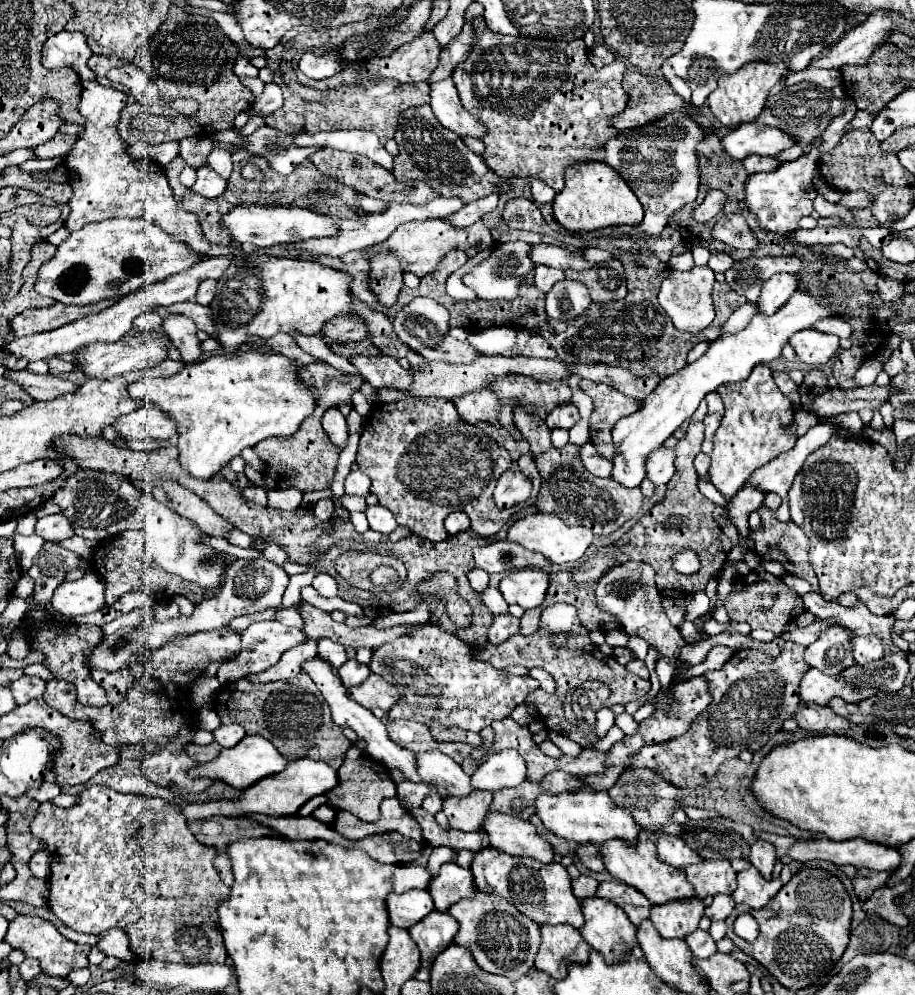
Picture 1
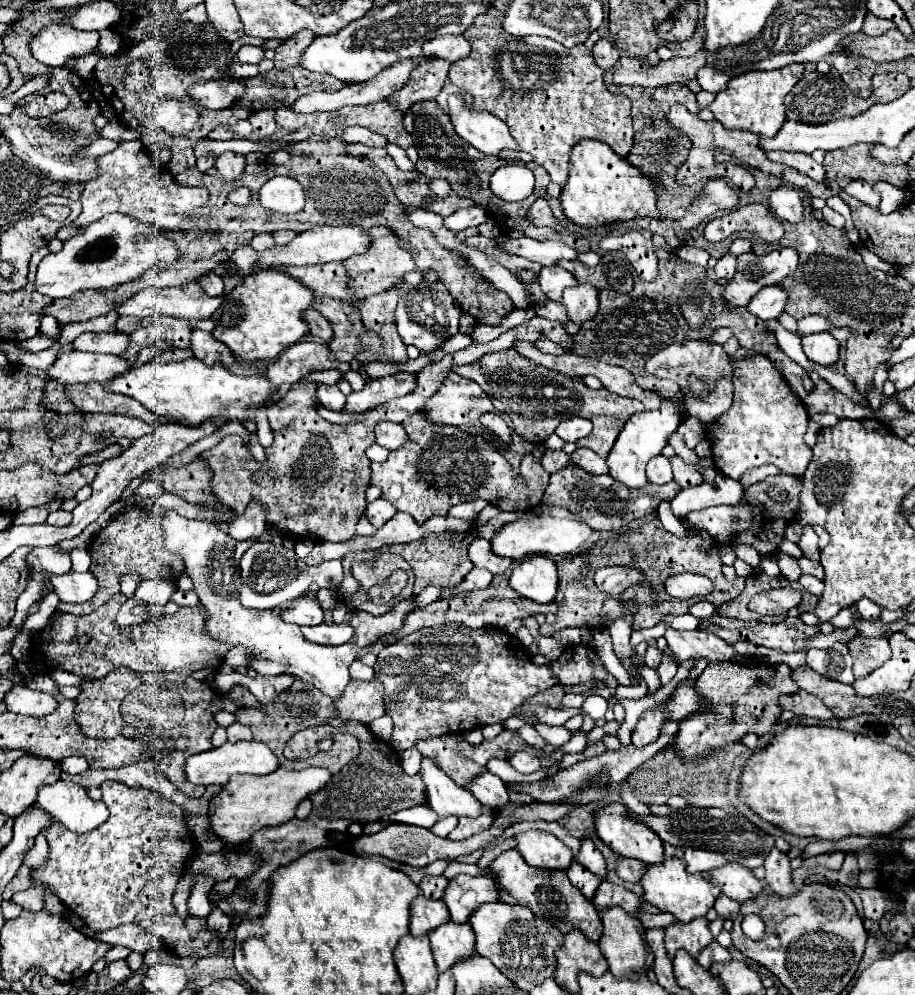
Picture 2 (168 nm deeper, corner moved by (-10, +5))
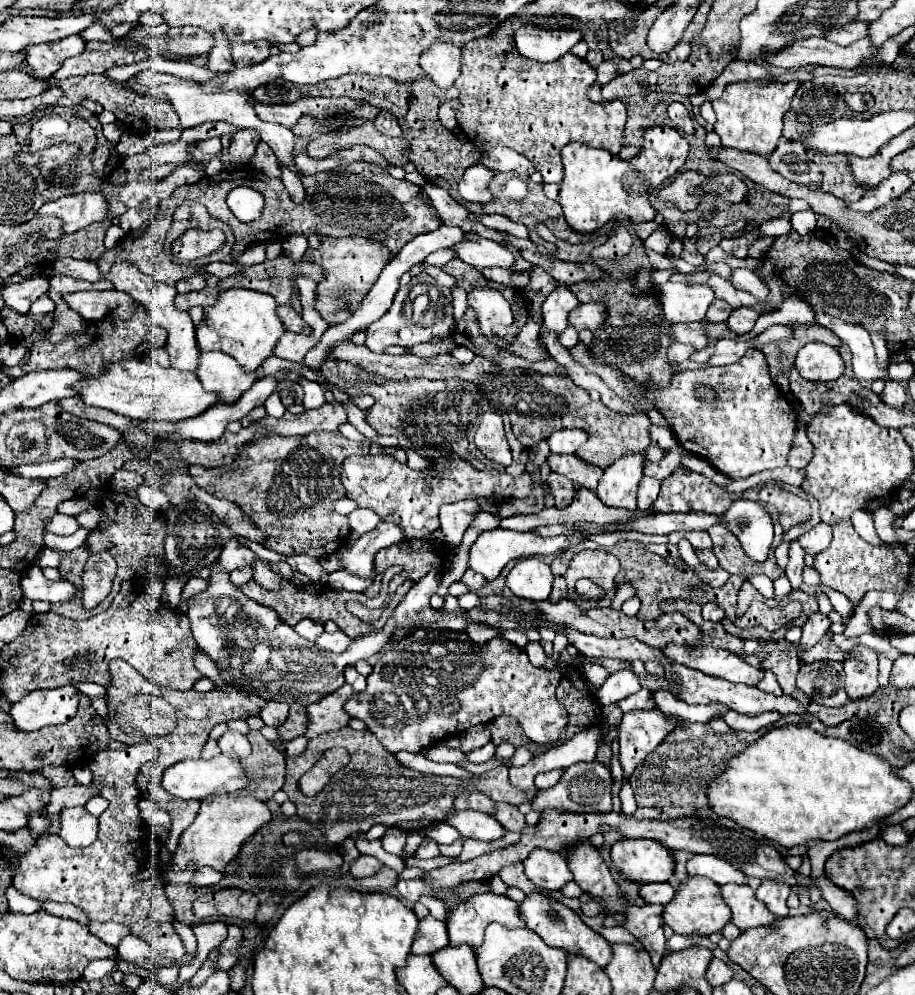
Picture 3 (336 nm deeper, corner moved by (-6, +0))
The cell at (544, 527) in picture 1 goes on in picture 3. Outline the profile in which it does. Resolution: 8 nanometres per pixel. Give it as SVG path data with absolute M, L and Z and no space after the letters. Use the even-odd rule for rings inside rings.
M494 528L494 530L482 532L476 538L476 542L470 548L470 562L468 562L468 566L474 572L480 572L490 582L490 580L494 580L500 574L500 570L510 560L518 560L522 556L536 556L536 554L542 554L542 556L558 554L558 552L568 550L570 548L570 542L572 542L572 538L562 538L562 536L546 536L544 538L544 536L534 534L534 532L512 532L512 530Z

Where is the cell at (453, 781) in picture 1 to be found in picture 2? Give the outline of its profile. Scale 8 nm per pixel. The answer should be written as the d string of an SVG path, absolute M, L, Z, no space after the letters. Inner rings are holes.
M482 773L482 777L476 777L474 781L470 781L470 785L466 785L466 789L486 807L500 811L502 807L506 807L510 803L508 799L508 789L504 785L504 781L492 773Z

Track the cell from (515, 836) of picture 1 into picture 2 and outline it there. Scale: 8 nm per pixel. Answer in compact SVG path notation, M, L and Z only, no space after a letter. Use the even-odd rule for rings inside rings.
M530 829L514 835L514 839L518 841L518 853L532 867L566 871L572 863L572 851L552 833Z

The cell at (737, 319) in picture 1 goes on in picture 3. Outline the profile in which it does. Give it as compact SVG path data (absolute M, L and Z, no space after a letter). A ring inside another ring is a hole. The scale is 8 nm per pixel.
M674 342L674 344L670 346L670 350L668 350L668 358L670 358L670 360L674 358L674 360L678 360L678 362L684 362L684 360L688 360L694 352L696 352L696 350L694 350L694 346Z

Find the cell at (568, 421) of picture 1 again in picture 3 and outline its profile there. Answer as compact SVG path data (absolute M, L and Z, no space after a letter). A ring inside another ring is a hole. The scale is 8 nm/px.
M570 428L570 430L556 430L550 434L548 444L554 454L574 454L578 446L586 442L586 430Z

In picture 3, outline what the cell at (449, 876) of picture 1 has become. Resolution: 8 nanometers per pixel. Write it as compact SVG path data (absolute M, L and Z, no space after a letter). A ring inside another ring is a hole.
M492 892L474 894L448 914L450 946L480 946L484 930L490 922L502 922L508 928L524 928L524 922L518 918L518 904L514 900Z

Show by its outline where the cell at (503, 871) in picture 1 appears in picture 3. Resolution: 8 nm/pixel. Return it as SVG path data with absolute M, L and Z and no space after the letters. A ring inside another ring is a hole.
M530 892L524 898L524 902L520 902L520 918L548 946L564 948L566 952L574 952L574 954L582 954L582 956L590 958L592 962L596 962L600 968L604 968L612 958L610 944L598 932L594 932L588 924L584 924L582 918L574 910L570 910L566 904L562 904L562 902L558 902L558 900L550 898L550 896L544 896L540 892Z

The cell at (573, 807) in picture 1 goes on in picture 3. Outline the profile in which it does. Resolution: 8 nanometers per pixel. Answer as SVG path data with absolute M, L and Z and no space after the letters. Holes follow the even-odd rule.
M622 838L610 852L616 870L638 884L668 882L674 872L674 858L660 842Z

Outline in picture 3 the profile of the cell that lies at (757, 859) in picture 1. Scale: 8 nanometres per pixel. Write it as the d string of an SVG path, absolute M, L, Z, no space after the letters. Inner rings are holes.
M774 878L762 880L760 888L756 890L758 900L762 900L776 916L788 916L788 906L786 906L788 894L790 886L786 886L786 882L774 882Z

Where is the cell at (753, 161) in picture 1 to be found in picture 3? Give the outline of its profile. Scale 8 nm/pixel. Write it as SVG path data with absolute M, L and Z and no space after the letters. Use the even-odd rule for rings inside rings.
M782 140L776 146L774 154L770 154L768 162L770 162L772 170L776 170L778 174L782 174L784 178L788 178L796 184L818 188L822 182L822 174L818 170L818 164L814 164L808 158L806 148L802 148L800 142Z

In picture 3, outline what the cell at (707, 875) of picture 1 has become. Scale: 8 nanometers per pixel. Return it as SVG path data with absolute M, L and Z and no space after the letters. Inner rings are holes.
M744 884L744 886L720 886L724 902L732 910L732 922L740 930L748 930L754 926L766 926L774 922L774 914L766 908L764 902L758 902L754 890Z

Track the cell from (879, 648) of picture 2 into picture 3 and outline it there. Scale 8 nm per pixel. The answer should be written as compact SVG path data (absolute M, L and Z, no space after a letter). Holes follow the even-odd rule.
M868 646L848 650L844 664L846 692L850 700L860 700L878 690L878 654Z

